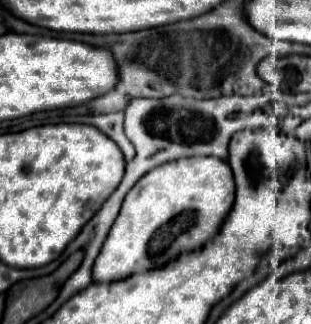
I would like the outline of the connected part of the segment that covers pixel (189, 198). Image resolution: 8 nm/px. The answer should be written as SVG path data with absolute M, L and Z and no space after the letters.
M185 157L151 169L127 193L123 207L93 265L93 281L119 281L169 263L183 251L205 245L235 201L231 167L217 157Z

